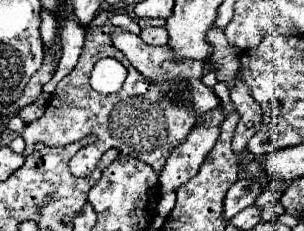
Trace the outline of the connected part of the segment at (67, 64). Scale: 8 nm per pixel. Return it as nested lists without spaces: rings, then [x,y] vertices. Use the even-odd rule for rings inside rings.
[[[62,19],[60,21],[62,59],[60,59],[60,63],[56,67],[56,75],[52,77],[52,81],[44,85],[46,93],[54,93],[56,85],[60,83],[60,79],[66,77],[74,69],[74,65],[76,65],[76,61],[80,57],[80,49],[84,45],[84,37],[86,37],[86,31],[78,23],[72,23],[70,19]]]

